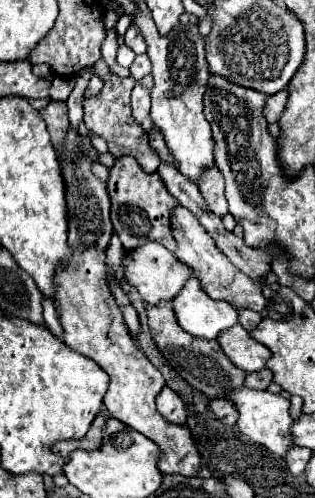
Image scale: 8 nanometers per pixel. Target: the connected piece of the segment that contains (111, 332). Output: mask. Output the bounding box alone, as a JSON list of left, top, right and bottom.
[53,127,201,477]

